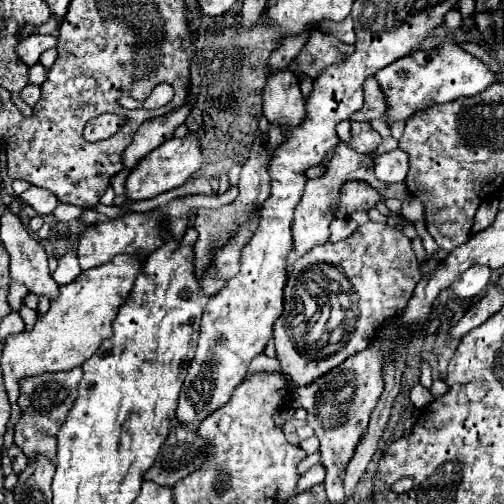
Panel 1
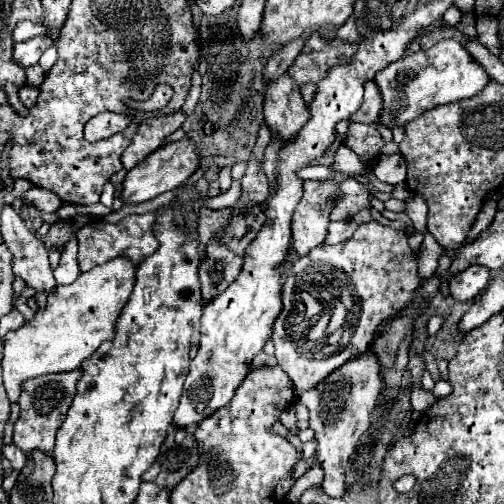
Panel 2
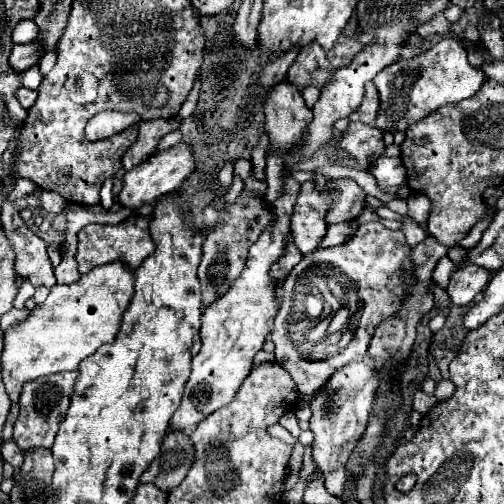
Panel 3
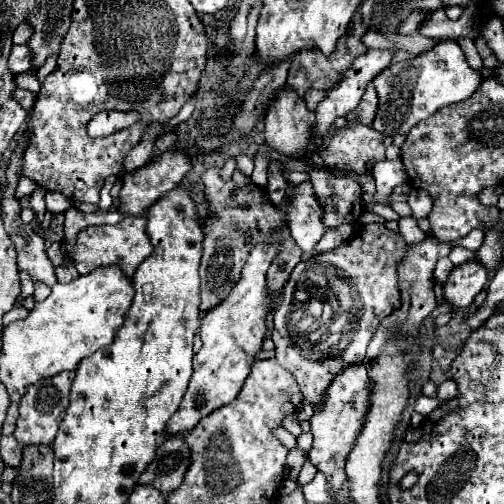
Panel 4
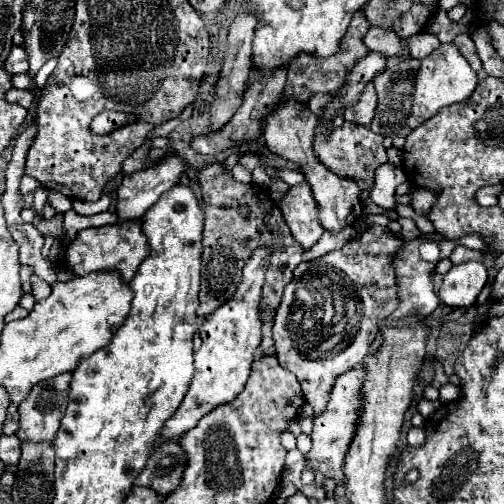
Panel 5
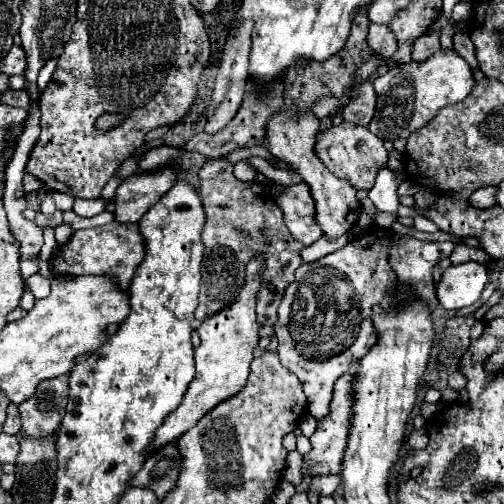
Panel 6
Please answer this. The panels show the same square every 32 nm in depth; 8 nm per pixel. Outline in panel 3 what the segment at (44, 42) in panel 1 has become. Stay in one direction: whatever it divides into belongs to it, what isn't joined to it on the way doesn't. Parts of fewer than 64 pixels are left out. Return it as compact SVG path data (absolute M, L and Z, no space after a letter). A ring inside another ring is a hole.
M28 42L28 44L14 44L12 54L10 54L10 64L12 68L16 68L16 72L24 72L28 68L32 68L38 62L38 54L40 54L42 46Z

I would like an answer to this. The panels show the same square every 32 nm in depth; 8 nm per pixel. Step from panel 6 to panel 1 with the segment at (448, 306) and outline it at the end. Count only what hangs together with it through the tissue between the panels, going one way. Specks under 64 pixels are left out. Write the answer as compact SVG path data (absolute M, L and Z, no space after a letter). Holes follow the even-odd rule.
M470 266L462 276L456 278L456 282L452 282L452 290L456 298L472 300L474 296L478 296L488 286L490 272L492 270L484 266Z

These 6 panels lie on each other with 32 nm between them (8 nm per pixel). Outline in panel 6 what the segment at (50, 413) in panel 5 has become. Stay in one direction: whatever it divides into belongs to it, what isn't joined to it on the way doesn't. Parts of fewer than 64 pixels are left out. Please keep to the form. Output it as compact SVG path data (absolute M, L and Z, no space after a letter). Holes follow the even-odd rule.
M68 376L40 382L34 396L18 406L22 416L20 434L50 436L64 418L66 402L68 402Z

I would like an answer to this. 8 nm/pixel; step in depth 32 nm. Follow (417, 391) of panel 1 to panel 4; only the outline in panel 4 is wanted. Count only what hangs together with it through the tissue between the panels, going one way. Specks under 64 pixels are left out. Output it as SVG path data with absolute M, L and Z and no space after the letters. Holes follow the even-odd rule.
M420 396L416 398L416 412L420 412L422 416L428 416L432 410L436 410L440 406L440 402L436 398L426 398L426 396Z

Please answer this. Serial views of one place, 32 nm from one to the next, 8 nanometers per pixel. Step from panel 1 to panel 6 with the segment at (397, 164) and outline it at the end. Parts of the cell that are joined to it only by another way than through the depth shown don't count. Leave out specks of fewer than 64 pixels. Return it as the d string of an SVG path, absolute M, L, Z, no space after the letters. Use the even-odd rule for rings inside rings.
M382 168L376 176L374 188L368 192L368 198L374 202L378 212L398 212L400 198L398 198L398 186L402 184L402 176L398 172L392 172L388 168Z

